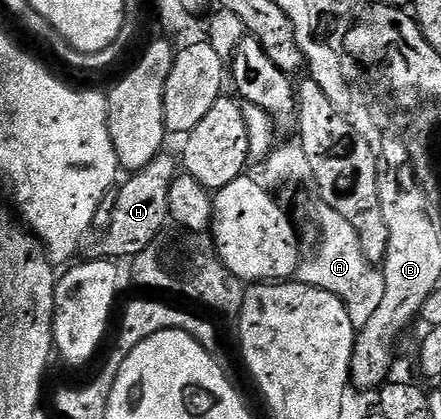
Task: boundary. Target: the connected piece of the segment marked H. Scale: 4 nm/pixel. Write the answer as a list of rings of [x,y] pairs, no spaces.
[[[159,153],[143,171],[133,172],[126,184],[118,187],[119,196],[112,209],[111,225],[101,232],[97,254],[111,261],[129,261],[164,230],[168,223],[168,189],[179,174],[180,163],[167,153]]]

